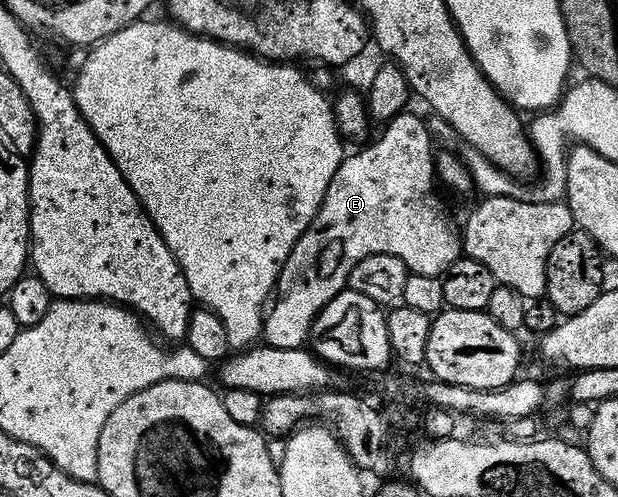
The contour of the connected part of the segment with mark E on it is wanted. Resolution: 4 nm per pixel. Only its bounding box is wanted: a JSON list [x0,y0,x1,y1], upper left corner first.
[261,110,461,349]

